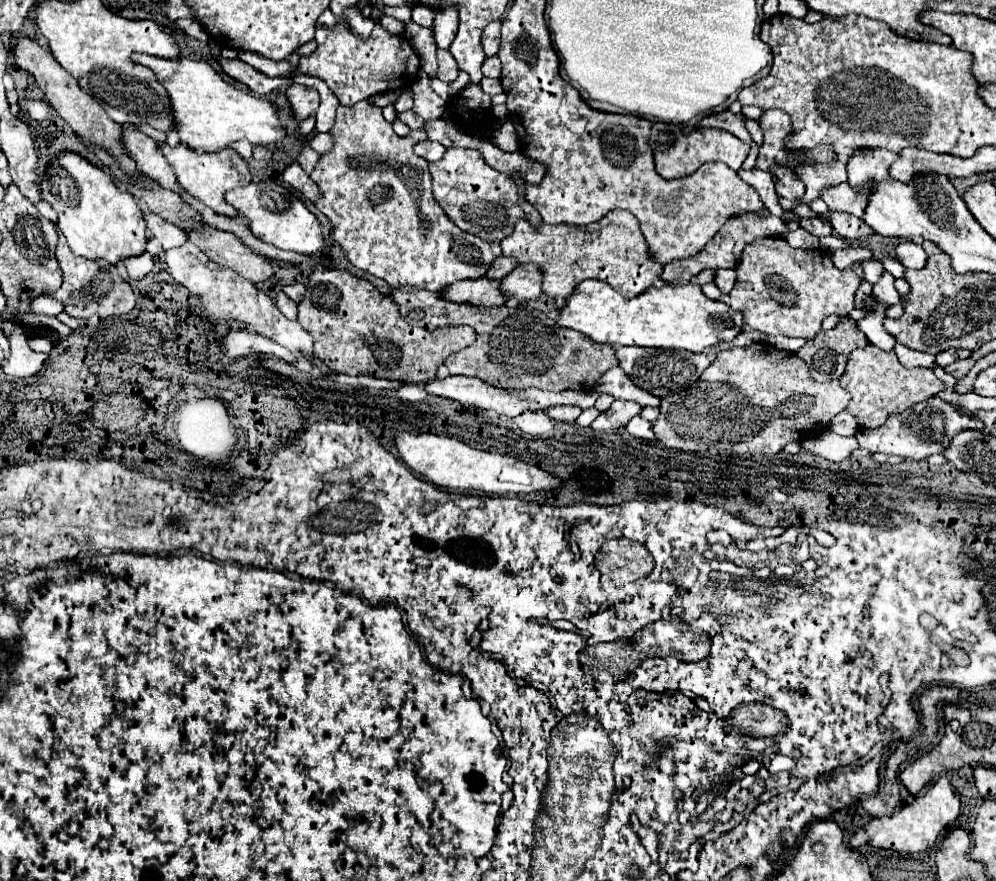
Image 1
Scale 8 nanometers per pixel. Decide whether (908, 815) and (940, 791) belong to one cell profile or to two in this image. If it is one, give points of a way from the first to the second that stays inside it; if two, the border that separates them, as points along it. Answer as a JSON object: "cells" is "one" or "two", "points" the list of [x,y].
{"cells":"one","points":[[929,808]]}

